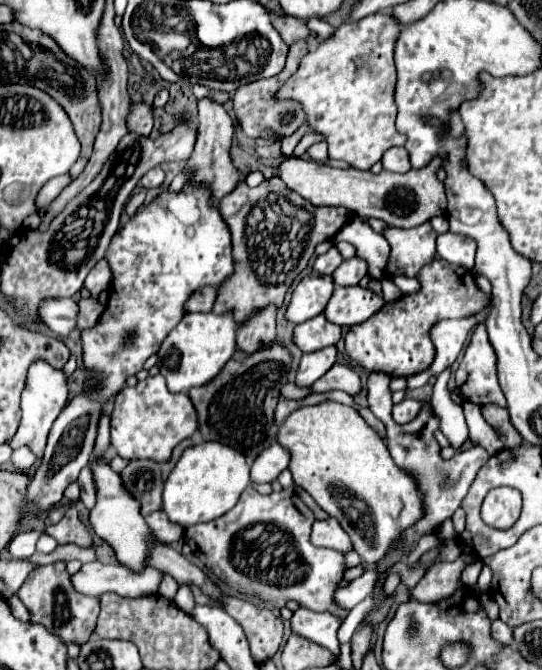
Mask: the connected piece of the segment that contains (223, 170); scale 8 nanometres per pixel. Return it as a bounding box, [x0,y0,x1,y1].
[187,99,245,203]

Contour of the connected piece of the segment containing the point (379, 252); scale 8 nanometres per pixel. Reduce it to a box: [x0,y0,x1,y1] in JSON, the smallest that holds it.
[333,217,387,279]

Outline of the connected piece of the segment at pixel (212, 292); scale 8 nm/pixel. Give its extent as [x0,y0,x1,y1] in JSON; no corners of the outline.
[187,287,217,313]

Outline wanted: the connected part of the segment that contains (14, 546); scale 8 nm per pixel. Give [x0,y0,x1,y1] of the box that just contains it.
[7,531,42,561]

